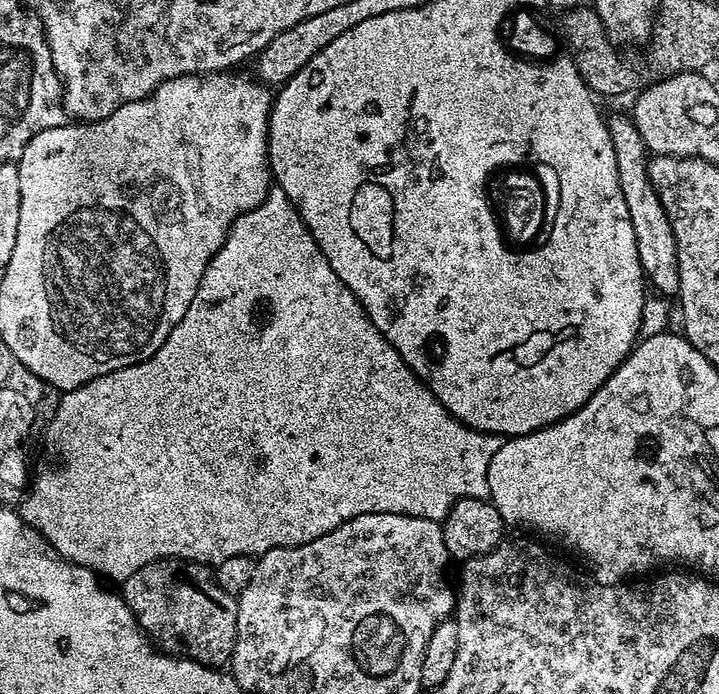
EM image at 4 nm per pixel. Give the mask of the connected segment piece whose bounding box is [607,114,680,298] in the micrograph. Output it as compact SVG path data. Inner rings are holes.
M631 115L607 117L610 130L610 142L614 142L614 158L618 162L618 186L622 186L622 198L626 198L626 210L630 214L630 226L634 226L634 242L638 242L638 262L642 262L644 279L652 284L657 293L665 298L672 298L680 291L680 279L678 278L678 250L674 230L670 230L670 222L666 218L666 210L654 190L648 173L648 161L650 153L644 145L642 134L638 132L638 126L633 122Z

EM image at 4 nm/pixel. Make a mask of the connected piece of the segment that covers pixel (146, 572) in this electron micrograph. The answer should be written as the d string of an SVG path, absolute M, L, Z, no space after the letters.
M155 560L123 580L122 595L140 631L159 651L217 670L231 661L236 645L237 597L223 592L205 565Z

